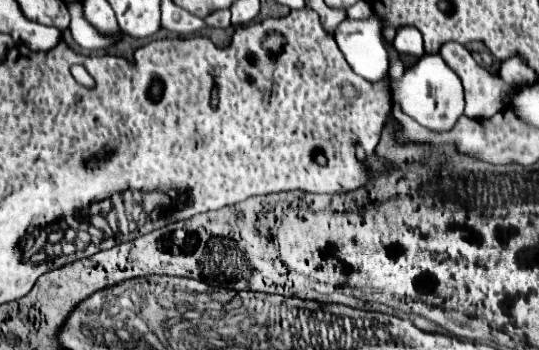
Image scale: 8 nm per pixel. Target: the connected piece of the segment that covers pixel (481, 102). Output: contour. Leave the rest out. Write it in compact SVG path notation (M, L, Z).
M444 46L440 48L440 56L444 58L444 62L460 76L462 84L464 84L464 92L466 92L466 110L464 114L468 118L490 118L496 112L504 110L506 104L516 96L516 88L508 86L500 76L492 76L482 64L478 64L472 54L464 48L464 46Z

